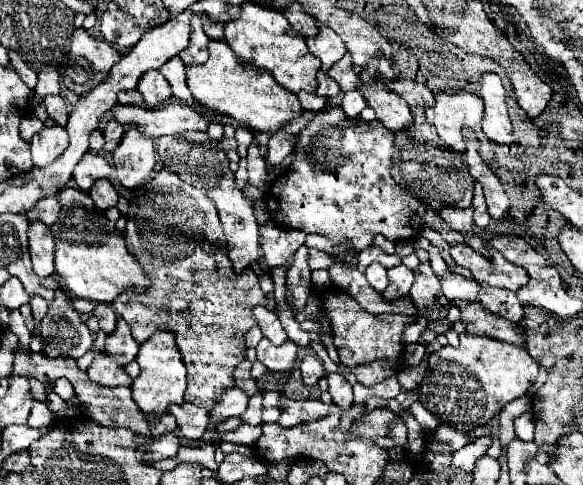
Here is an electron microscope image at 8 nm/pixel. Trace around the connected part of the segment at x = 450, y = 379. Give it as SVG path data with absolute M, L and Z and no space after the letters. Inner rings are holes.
M466 333L460 335L458 347L448 345L430 355L428 371L420 385L422 405L436 415L440 423L458 431L472 431L478 425L486 425L504 405L526 395L538 377L538 369L538 363L526 349Z

